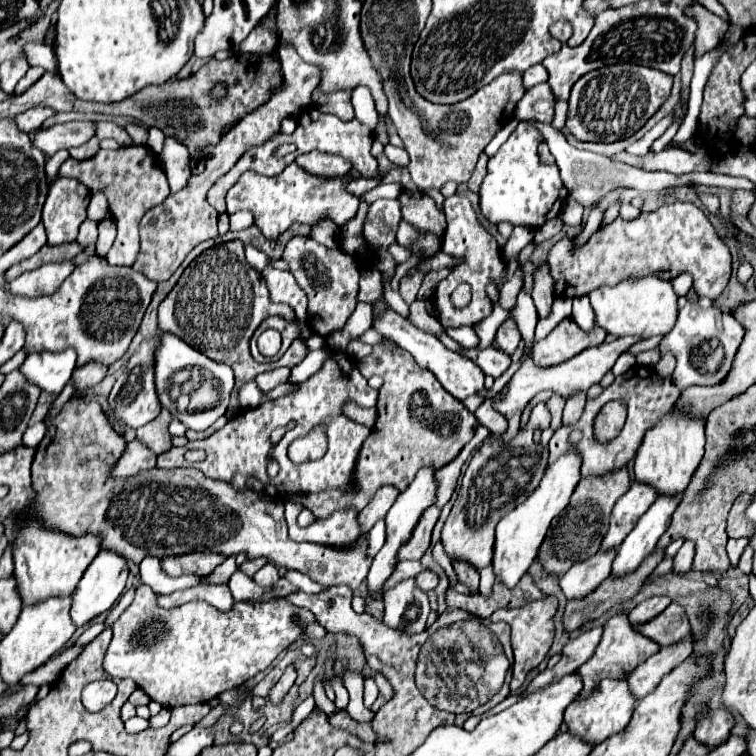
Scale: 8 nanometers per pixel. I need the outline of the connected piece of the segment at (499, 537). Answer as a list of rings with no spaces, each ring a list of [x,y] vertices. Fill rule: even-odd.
[[[576,451],[564,453],[556,463],[552,463],[540,485],[534,489],[534,493],[528,497],[528,501],[520,503],[514,511],[510,511],[496,527],[496,543],[494,543],[494,559],[492,569],[500,583],[504,583],[508,589],[512,589],[522,575],[528,571],[528,567],[534,563],[538,555],[538,547],[544,541],[544,535],[552,523],[554,517],[560,515],[560,511],[566,509],[570,495],[574,487],[580,481],[580,457]]]

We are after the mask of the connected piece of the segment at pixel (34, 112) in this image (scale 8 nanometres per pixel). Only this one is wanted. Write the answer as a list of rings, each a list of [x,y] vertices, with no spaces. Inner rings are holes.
[[[32,107],[32,109],[28,109],[28,111],[20,113],[20,115],[16,115],[14,121],[16,121],[18,129],[22,129],[24,133],[30,133],[30,131],[42,127],[42,123],[44,123],[50,115],[54,115],[52,109],[46,109],[46,107]]]

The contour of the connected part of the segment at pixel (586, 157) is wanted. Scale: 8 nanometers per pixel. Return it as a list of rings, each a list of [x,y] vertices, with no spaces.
[[[527,121],[538,128],[542,133],[544,139],[550,143],[550,153],[554,155],[556,159],[556,165],[560,169],[560,175],[562,175],[562,181],[570,193],[570,197],[574,201],[578,201],[580,205],[584,207],[590,207],[590,205],[596,205],[606,193],[610,193],[612,189],[616,187],[632,187],[636,189],[640,195],[650,195],[654,191],[660,191],[664,187],[680,187],[680,185],[688,185],[688,183],[711,185],[716,187],[725,187],[728,189],[748,189],[752,191],[754,189],[754,183],[748,181],[742,177],[732,177],[728,175],[708,172],[691,172],[680,177],[672,175],[672,173],[662,173],[662,171],[642,171],[638,167],[630,167],[630,165],[624,165],[624,163],[616,163],[616,161],[610,161],[608,157],[604,155],[596,155],[596,153],[590,153],[590,151],[580,151],[580,149],[574,149],[566,137],[558,131],[554,131],[550,124],[544,124],[538,121]]]

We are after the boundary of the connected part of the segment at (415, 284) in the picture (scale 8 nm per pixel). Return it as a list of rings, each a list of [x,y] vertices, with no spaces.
[[[422,273],[410,277],[410,279],[402,279],[400,281],[400,295],[402,299],[416,299],[418,295],[418,289],[420,289],[420,283],[422,283]]]

